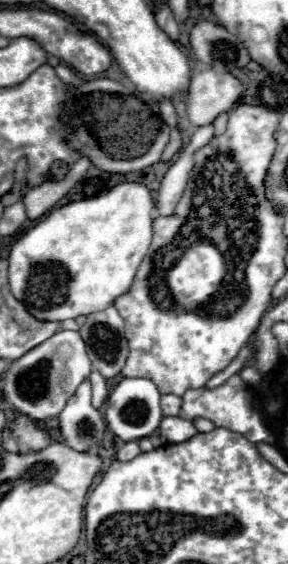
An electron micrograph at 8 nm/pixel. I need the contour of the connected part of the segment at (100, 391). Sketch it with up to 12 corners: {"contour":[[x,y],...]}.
{"contour":[[91,372],[93,406],[99,408],[107,398],[107,382]]}

